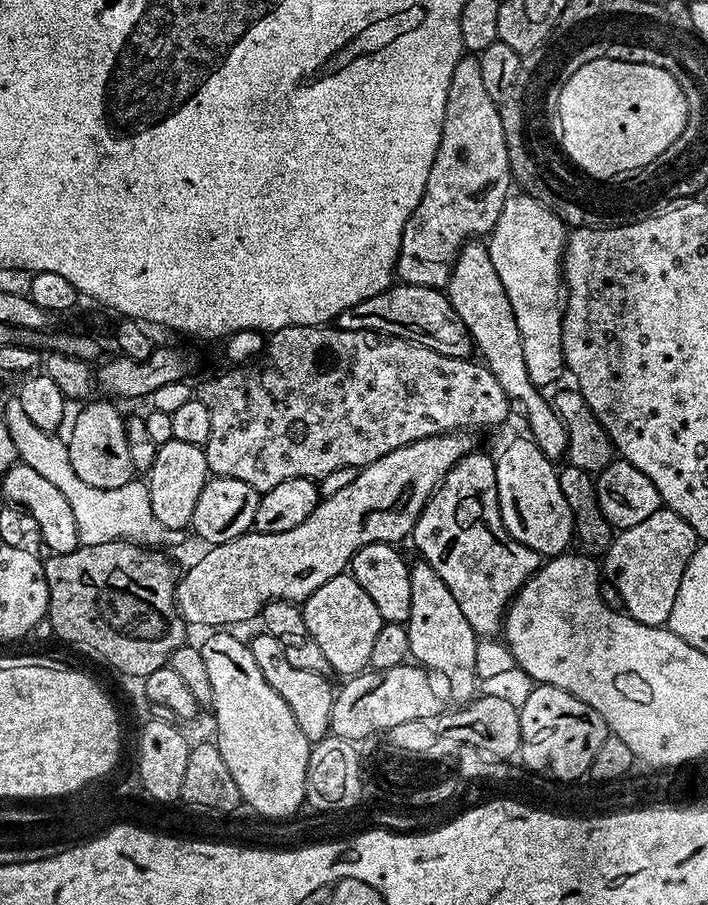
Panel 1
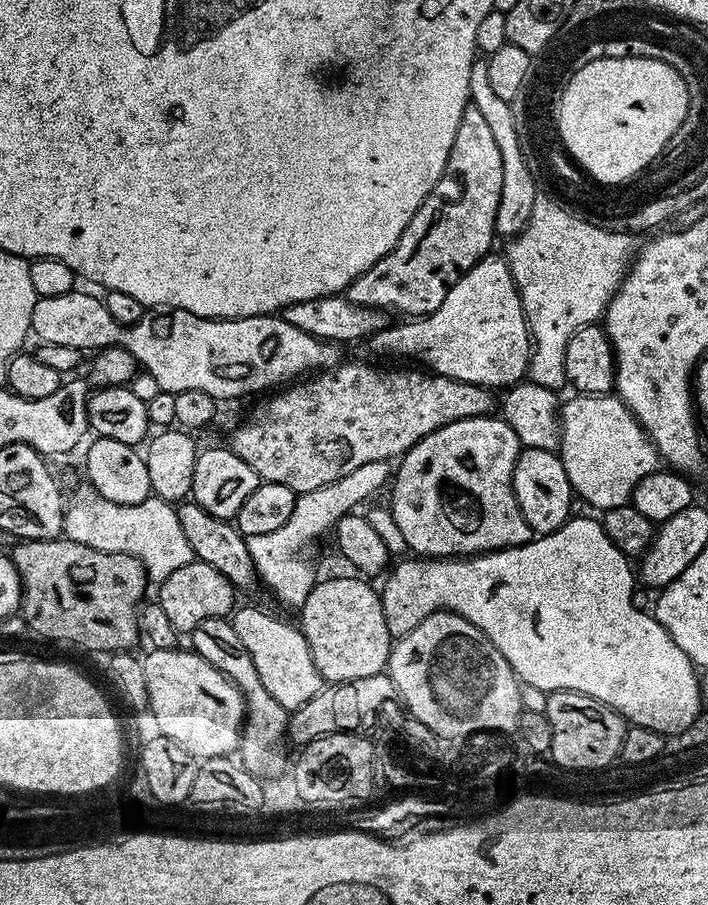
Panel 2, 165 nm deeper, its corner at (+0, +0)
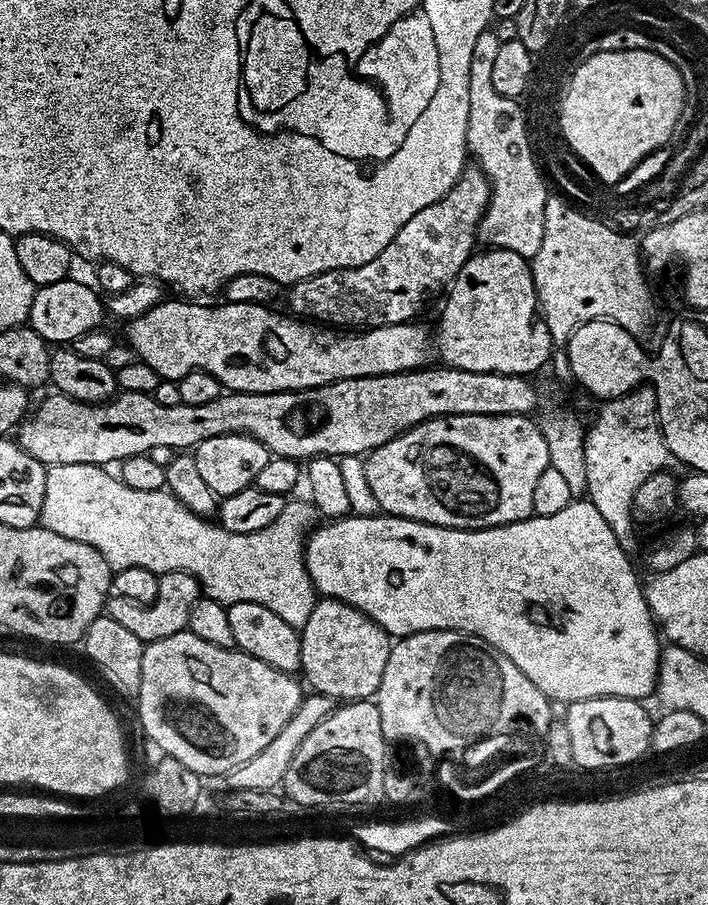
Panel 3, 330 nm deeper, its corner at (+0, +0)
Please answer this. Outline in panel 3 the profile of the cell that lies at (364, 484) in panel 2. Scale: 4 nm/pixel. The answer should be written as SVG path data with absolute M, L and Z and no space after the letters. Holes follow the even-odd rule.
M98 464L51 465L46 474L46 498L42 502L39 523L45 528L54 530L54 534L62 534L62 538L74 538L78 542L86 542L86 546L94 546L94 550L98 550L98 554L102 554L102 558L106 558L106 562L113 570L142 567L157 574L185 572L193 576L200 583L203 595L207 599L217 600L218 603L225 606L237 604L238 602L258 602L258 606L266 606L266 610L274 610L274 614L278 614L278 618L282 618L282 622L290 622L290 626L294 626L297 630L306 626L307 620L310 619L310 610L314 610L318 599L316 587L312 584L310 574L304 565L306 541L318 520L316 507L311 502L307 499L289 499L285 503L282 514L278 514L278 518L274 518L274 522L270 522L270 526L262 526L262 530L254 530L250 534L234 534L230 530L217 526L211 519L186 510L186 506L182 506L182 502L178 502L178 498L174 498L171 492L167 490L130 490L130 486L126 486L120 481L119 475L112 473L111 476L108 472L111 471L107 467Z

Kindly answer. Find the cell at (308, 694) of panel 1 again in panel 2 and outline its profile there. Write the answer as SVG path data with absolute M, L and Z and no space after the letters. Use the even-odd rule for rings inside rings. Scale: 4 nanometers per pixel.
M239 608L231 613L230 623L234 634L238 634L238 642L242 642L246 654L250 654L254 670L258 670L258 679L262 681L262 686L266 686L270 698L274 698L274 702L278 702L285 712L297 712L326 684L318 666L314 666L314 658L303 632L295 623L287 624L260 608Z

